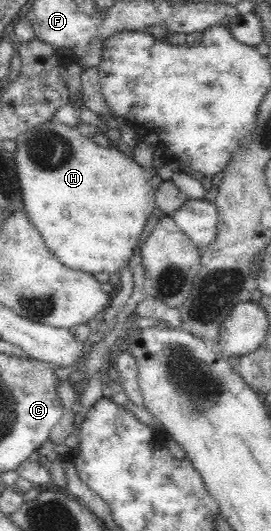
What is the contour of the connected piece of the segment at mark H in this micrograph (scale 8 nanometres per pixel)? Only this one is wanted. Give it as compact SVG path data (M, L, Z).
M58 120L31 128L16 139L16 171L24 209L49 251L65 267L90 274L102 271L110 275L126 268L139 248L141 233L156 209L156 189L151 186L151 172L135 163L131 156L111 146L101 147L89 138L76 127Z

